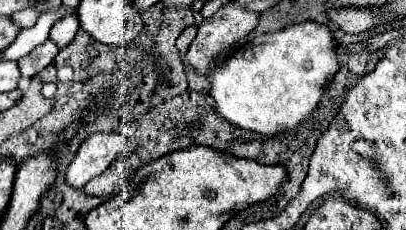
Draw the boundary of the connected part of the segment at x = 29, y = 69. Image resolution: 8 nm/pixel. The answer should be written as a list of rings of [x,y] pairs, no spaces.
[[[51,40],[39,44],[37,48],[33,48],[27,56],[23,56],[17,62],[19,64],[19,70],[21,70],[21,76],[23,78],[31,78],[31,76],[39,74],[43,68],[47,68],[53,62],[53,58],[57,56],[57,52],[59,52],[59,48]]]

